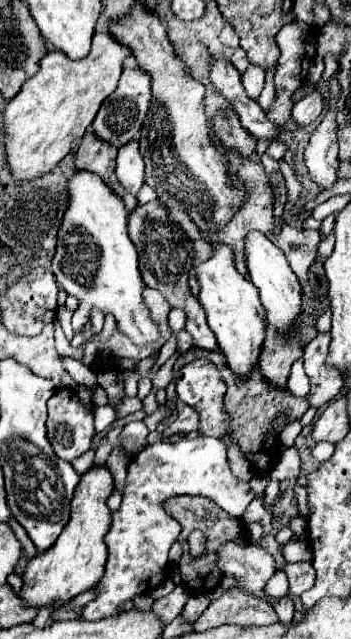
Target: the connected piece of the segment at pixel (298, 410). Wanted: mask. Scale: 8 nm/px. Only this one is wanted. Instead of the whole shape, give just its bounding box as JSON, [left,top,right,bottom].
[174,349,308,471]

